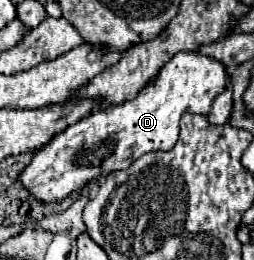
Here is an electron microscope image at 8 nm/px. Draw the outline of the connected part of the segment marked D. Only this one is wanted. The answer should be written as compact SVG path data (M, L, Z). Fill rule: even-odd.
M198 51L178 53L162 67L158 81L142 89L136 99L94 111L90 117L84 117L58 133L58 137L42 147L32 163L20 173L20 183L40 201L50 203L54 199L64 199L74 189L86 187L100 175L126 169L134 159L148 151L170 151L178 141L182 113L194 109L192 113L198 111L208 115L212 101L226 89L228 81L230 75L222 61L200 55ZM200 107L206 107L206 113Z

